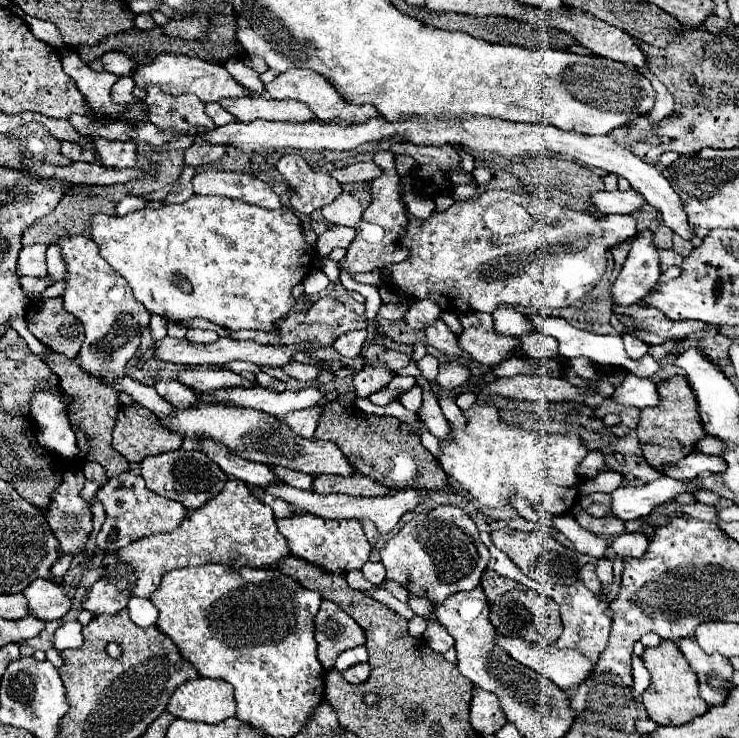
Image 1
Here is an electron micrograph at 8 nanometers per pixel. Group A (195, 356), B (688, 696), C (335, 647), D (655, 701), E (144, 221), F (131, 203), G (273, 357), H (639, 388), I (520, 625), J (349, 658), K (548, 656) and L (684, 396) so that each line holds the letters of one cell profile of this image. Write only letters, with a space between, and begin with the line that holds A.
A G
B D
C
E
F
H
I
J
K
L

